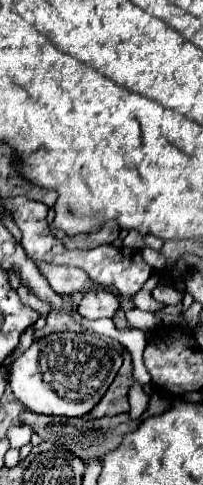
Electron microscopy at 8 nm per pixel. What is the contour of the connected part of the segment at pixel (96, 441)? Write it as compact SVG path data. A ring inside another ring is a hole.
M31 411L23 413L23 423L31 425L41 439L53 439L57 445L65 445L71 453L75 453L83 461L99 459L101 455L117 449L121 439L123 439L123 435L129 433L129 431L135 431L143 419L145 419L145 415L141 415L139 419L133 421L127 413L115 415L115 417L103 417L103 419L85 419L85 417L81 417L81 419L67 419L67 417L37 415L37 413L31 413Z

